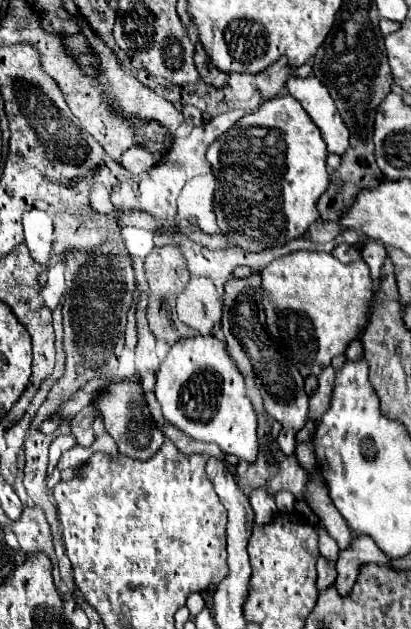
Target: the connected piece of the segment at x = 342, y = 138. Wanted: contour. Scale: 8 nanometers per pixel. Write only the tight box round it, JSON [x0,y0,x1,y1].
[286,76,350,154]

